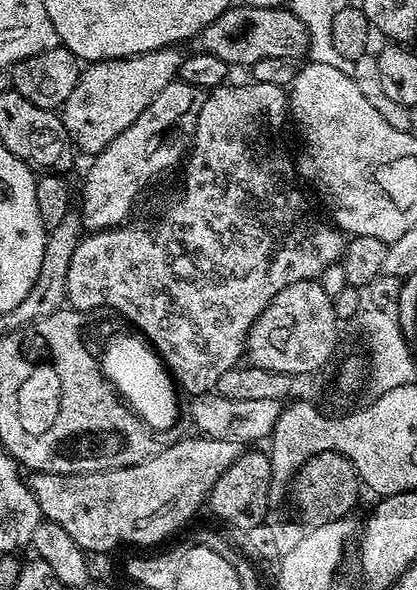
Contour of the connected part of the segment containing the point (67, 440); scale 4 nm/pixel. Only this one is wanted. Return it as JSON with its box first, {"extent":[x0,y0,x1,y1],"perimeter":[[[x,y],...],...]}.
{"extent":[27,308,173,476],"perimeter":[[[62,308],[46,316],[44,320],[38,321],[37,324],[40,338],[47,343],[47,348],[51,351],[51,360],[55,363],[54,375],[63,383],[63,408],[59,408],[59,420],[51,420],[51,424],[47,424],[47,428],[43,428],[43,424],[27,424],[27,428],[31,428],[31,432],[35,432],[35,456],[31,456],[31,460],[43,460],[43,472],[56,472],[62,476],[78,476],[80,472],[107,472],[110,468],[137,466],[157,454],[161,454],[161,450],[168,448],[173,442],[173,436],[170,431],[156,431],[154,428],[147,425],[138,413],[121,399],[114,385],[103,375],[103,371],[100,368],[100,361],[97,359],[96,353],[91,353],[90,350],[87,349],[86,342],[83,341],[83,320],[85,320],[84,313],[78,312],[72,308]]]}

